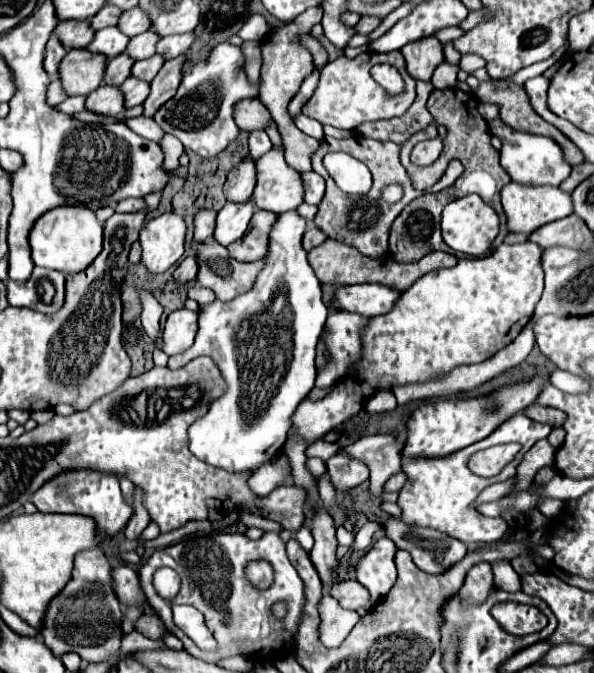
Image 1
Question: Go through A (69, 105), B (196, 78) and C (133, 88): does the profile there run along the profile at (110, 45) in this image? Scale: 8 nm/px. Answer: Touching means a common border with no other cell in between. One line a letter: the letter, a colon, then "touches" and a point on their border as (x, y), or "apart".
A: apart
B: apart
C: apart

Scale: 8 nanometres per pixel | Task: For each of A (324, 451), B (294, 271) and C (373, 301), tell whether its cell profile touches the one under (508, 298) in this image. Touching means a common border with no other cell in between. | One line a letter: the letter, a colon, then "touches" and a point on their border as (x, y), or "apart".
A: touches (313, 442)
B: touches (291, 416)
C: touches (388, 311)

